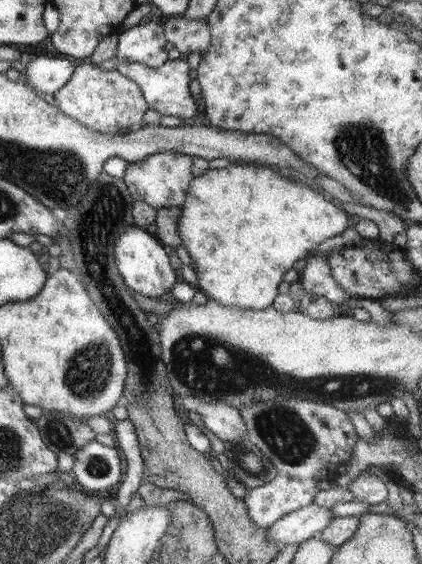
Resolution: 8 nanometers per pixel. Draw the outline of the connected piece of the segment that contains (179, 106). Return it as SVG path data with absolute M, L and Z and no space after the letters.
M168 59L158 68L150 68L140 62L115 62L111 63L118 72L130 78L138 84L143 92L145 101L150 110L155 110L161 115L176 116L176 118L186 119L196 116L198 109L195 100L189 91L190 79L188 61Z

